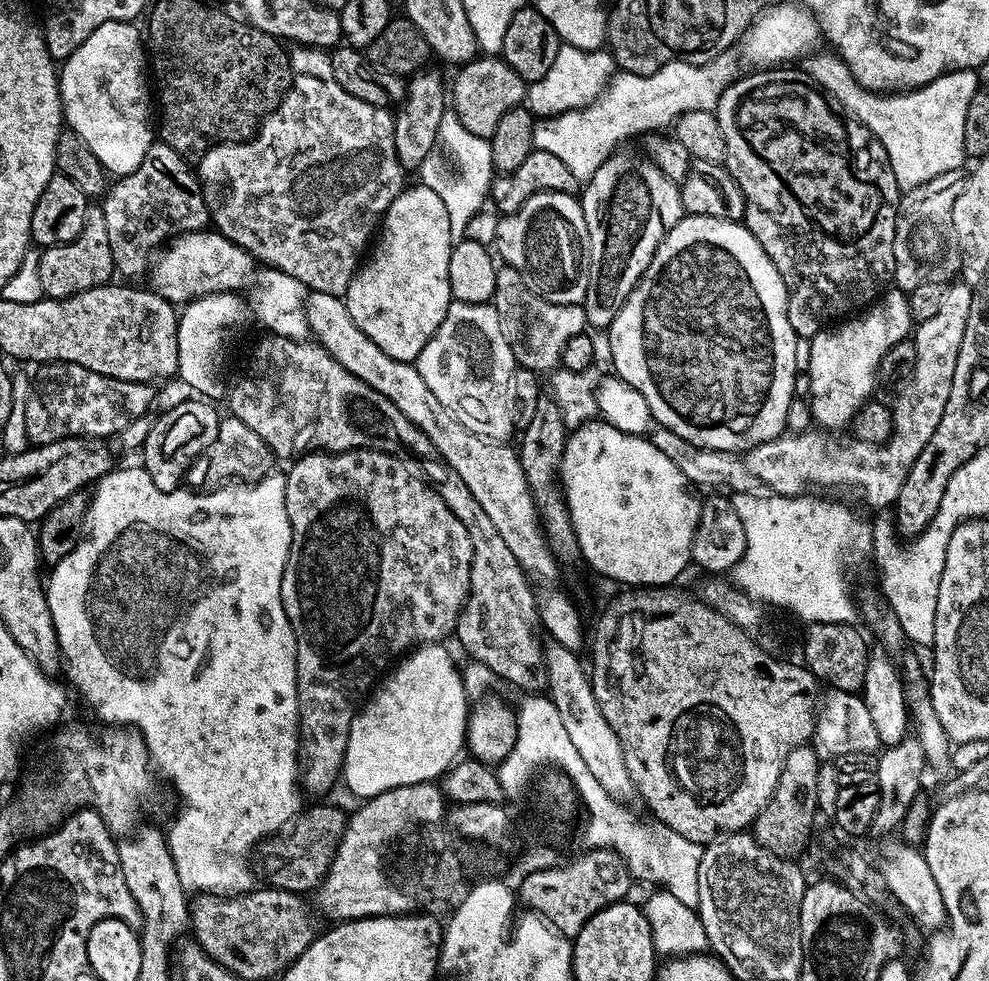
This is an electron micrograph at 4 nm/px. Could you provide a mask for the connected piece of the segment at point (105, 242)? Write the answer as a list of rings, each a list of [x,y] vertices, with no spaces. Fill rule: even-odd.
[[[100,206],[89,207],[86,222],[82,226],[82,234],[78,234],[74,242],[59,244],[40,252],[38,262],[40,290],[50,300],[61,300],[82,290],[90,290],[99,284],[109,283],[113,276],[114,258],[110,254],[110,234],[106,234],[106,218],[103,207]]]

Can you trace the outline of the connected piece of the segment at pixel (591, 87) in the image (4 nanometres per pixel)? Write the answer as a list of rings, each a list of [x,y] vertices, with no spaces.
[[[561,43],[560,49],[557,50],[554,57],[554,62],[550,65],[550,70],[548,70],[542,78],[539,78],[538,81],[534,81],[527,85],[526,107],[536,118],[557,116],[563,112],[585,108],[587,104],[594,103],[594,101],[600,97],[601,92],[608,87],[608,82],[612,79],[613,75],[614,61],[611,51],[597,50],[594,52],[587,52],[586,50],[578,50],[569,44]]]

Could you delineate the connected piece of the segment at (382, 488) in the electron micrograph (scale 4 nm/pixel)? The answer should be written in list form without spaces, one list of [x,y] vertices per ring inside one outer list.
[[[355,448],[349,452],[305,452],[303,456],[293,459],[291,464],[292,469],[286,472],[284,481],[286,482],[286,520],[292,527],[292,545],[286,554],[287,562],[282,574],[280,593],[282,606],[286,610],[285,617],[290,618],[292,623],[291,639],[296,640],[294,679],[300,711],[302,788],[305,793],[313,792],[316,798],[320,798],[323,797],[320,796],[323,792],[330,791],[341,779],[346,742],[350,738],[350,726],[366,693],[381,679],[385,669],[417,646],[447,641],[447,636],[451,637],[455,633],[460,611],[464,608],[470,590],[472,543],[466,526],[462,526],[462,522],[454,518],[454,510],[446,506],[444,499],[436,493],[436,489],[423,475],[415,471],[412,473],[407,468],[409,465],[399,456],[391,456],[373,448]]]

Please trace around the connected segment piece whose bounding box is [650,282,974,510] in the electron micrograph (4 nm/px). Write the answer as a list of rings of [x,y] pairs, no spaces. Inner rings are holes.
[[[963,282],[949,283],[938,314],[919,321],[914,332],[916,361],[896,401],[891,401],[892,433],[884,444],[870,445],[855,438],[849,439],[847,444],[828,430],[789,431],[748,452],[719,452],[694,446],[694,442],[674,434],[674,430],[659,426],[650,433],[652,444],[686,474],[689,484],[708,488],[704,490],[728,488],[724,490],[751,496],[807,496],[811,488],[829,488],[832,492],[849,492],[875,510],[889,509],[895,505],[898,490],[902,490],[902,482],[906,482],[910,474],[910,466],[918,462],[918,454],[922,454],[926,442],[930,442],[946,410],[946,398],[950,398],[950,382],[954,382],[954,366],[958,363],[958,350],[962,350],[962,334],[966,334],[966,318],[970,318],[973,299],[971,286]]]

